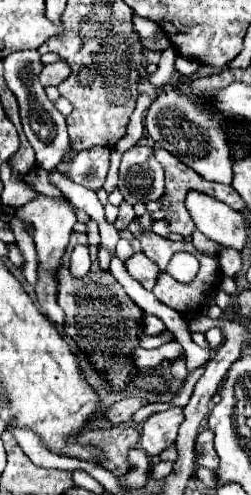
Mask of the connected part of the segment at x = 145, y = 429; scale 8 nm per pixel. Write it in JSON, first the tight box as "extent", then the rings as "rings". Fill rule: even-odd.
{"extent":[140,407,184,455],"rings":[[[170,407],[166,411],[150,415],[142,425],[140,447],[150,455],[164,451],[168,445],[176,441],[178,427],[182,421],[184,421],[184,413],[180,407]]]}

